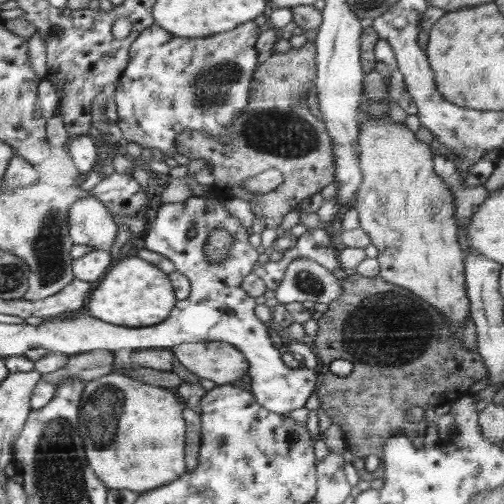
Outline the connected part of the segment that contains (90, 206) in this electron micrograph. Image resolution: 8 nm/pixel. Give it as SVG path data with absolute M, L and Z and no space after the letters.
M90 196L78 201L70 209L71 235L75 244L92 245L96 249L109 250L118 238L120 225L114 220L113 211L99 198Z

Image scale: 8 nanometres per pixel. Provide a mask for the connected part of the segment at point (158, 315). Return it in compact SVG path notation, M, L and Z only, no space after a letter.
M138 254L124 258L105 275L104 280L95 285L88 306L89 313L102 321L142 328L165 322L173 314L178 302L177 290L170 275Z

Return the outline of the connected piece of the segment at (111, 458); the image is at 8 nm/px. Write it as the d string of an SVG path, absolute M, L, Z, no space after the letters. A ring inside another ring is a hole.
M113 373L87 384L82 398L81 432L91 467L111 489L130 489L145 493L172 484L189 470L186 440L189 422L186 422L186 416L184 416L186 404L180 394L176 396L172 392L176 391L120 373ZM118 412L120 412L120 426L116 434Z

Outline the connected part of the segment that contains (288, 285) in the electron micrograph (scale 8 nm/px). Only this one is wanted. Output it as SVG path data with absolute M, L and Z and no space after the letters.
M296 258L275 292L282 305L308 301L329 305L342 295L342 286L340 280L318 262Z

